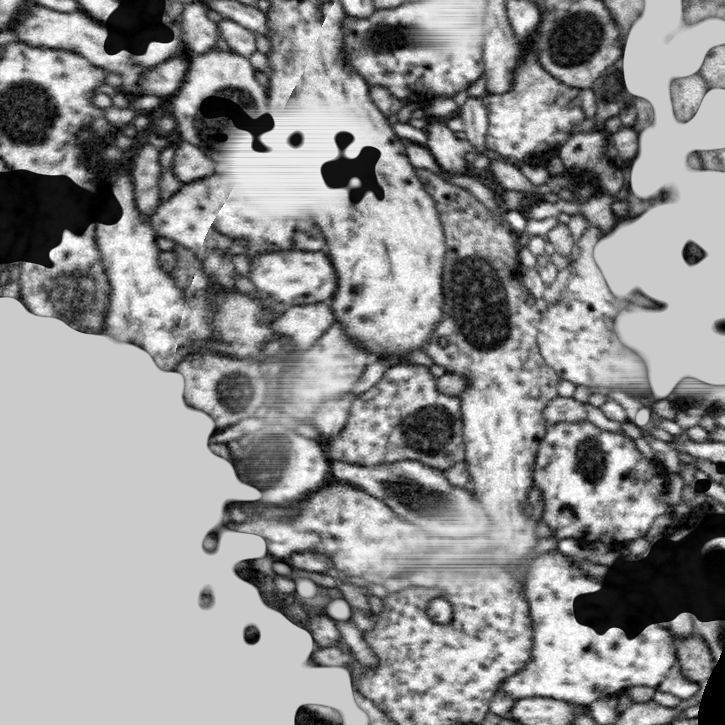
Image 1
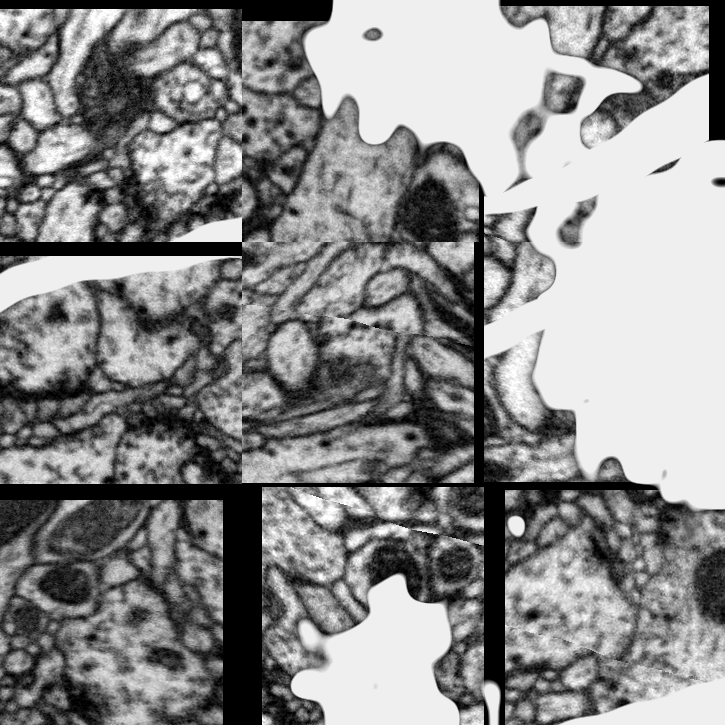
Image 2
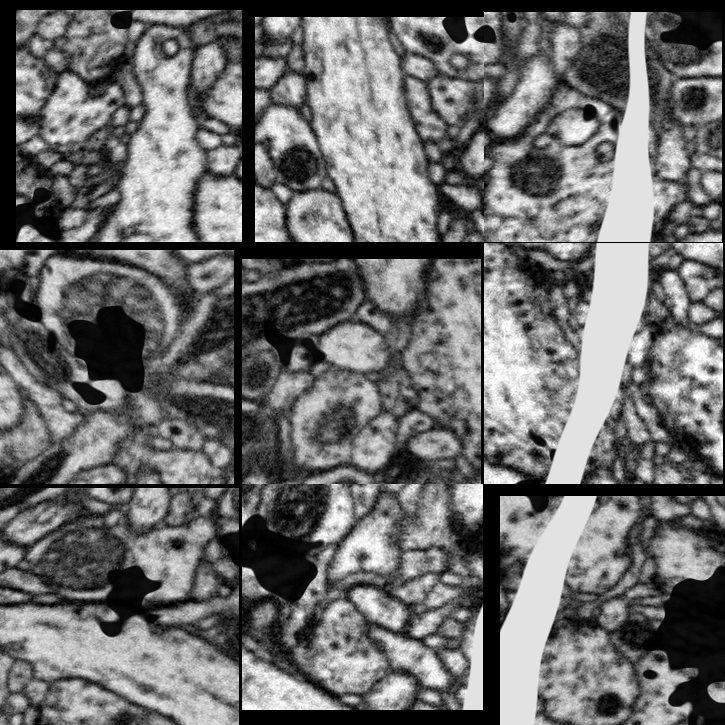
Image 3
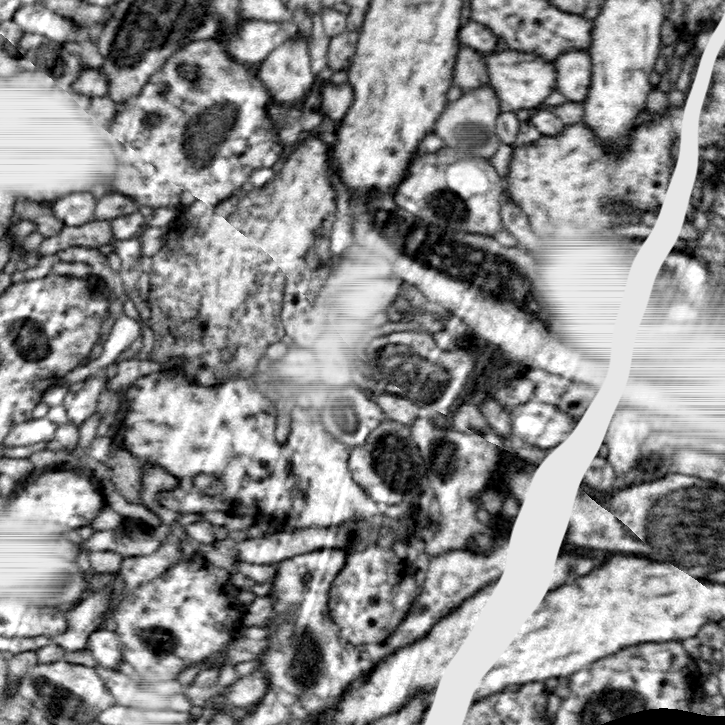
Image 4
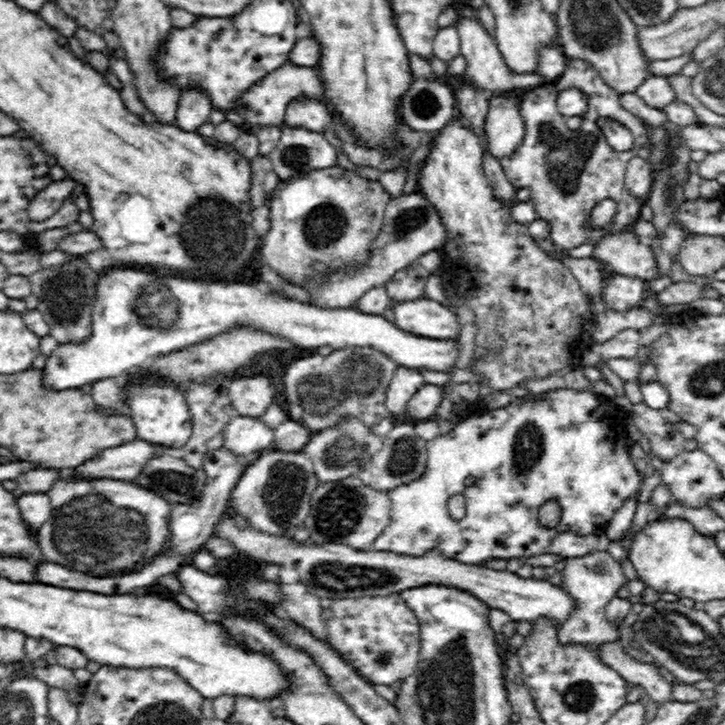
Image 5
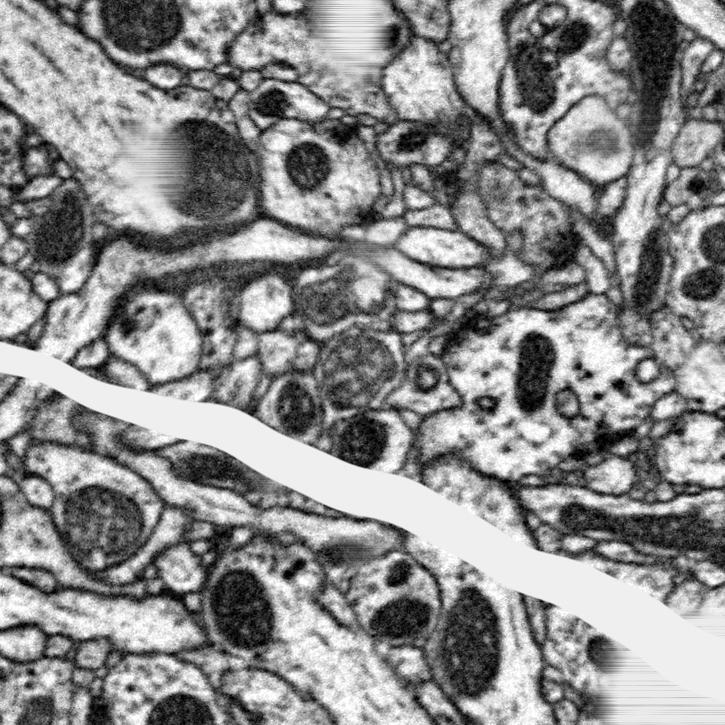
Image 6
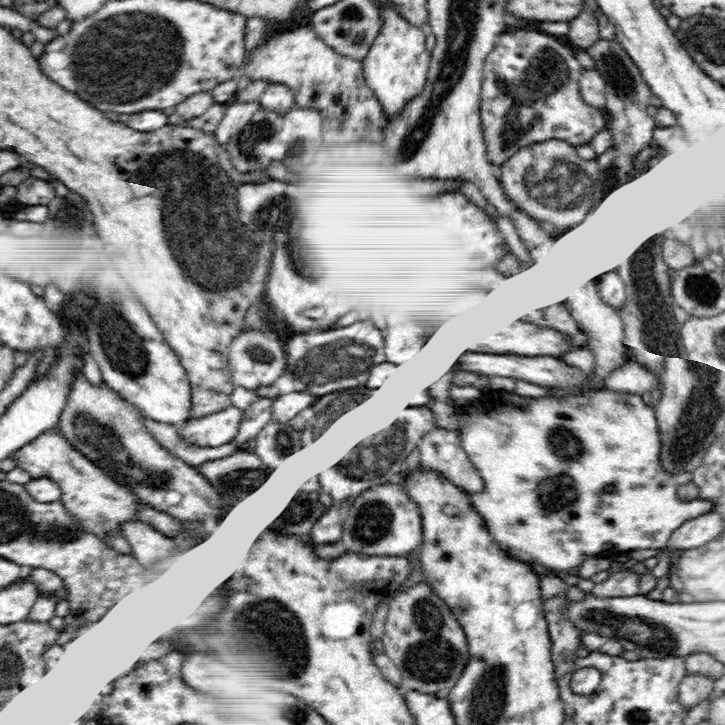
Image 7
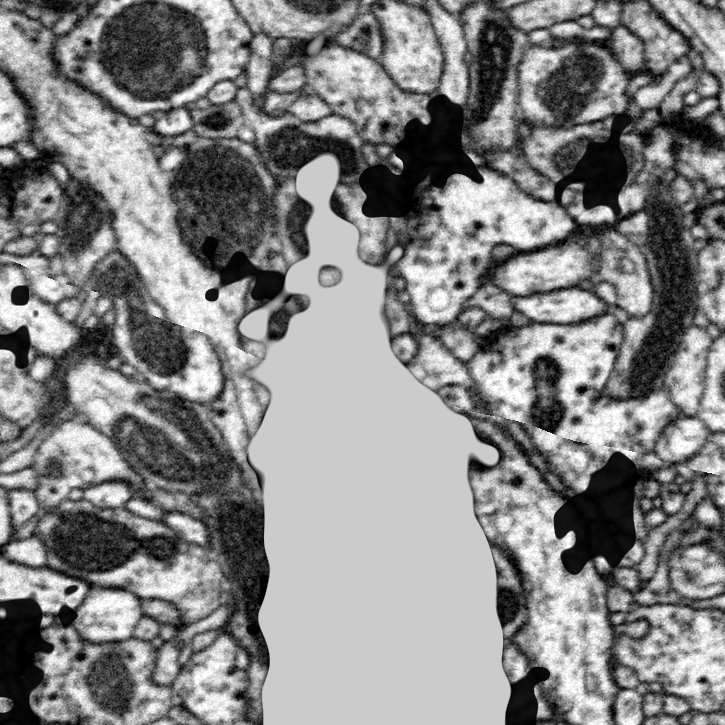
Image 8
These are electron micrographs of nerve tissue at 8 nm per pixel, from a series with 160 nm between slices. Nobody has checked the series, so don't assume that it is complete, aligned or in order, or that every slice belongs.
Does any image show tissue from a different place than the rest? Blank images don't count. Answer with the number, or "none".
none

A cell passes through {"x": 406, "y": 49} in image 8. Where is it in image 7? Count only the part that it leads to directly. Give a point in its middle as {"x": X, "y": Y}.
{"x": 397, "y": 62}

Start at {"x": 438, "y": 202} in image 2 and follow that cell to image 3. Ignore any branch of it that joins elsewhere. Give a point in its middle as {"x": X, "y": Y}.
{"x": 293, "y": 144}

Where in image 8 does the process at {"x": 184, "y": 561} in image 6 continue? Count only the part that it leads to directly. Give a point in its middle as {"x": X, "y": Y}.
{"x": 193, "y": 531}

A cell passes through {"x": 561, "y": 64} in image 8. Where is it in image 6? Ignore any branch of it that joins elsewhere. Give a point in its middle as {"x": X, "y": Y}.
{"x": 535, "y": 100}

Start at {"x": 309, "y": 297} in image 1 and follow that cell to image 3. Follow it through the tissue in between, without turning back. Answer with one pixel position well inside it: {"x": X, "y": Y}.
{"x": 352, "y": 347}

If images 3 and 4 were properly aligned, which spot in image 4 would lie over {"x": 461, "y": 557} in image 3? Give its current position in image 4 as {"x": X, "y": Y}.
{"x": 257, "y": 520}

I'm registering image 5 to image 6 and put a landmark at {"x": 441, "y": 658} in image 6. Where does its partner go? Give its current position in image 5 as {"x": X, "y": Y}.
{"x": 417, "y": 697}

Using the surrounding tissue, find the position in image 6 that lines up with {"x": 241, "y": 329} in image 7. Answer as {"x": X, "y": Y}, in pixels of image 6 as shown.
{"x": 243, "y": 250}

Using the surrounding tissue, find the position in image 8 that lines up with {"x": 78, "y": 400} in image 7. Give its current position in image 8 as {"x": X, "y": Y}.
{"x": 126, "y": 417}

